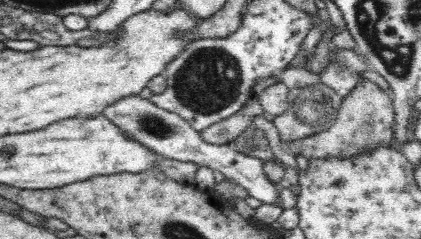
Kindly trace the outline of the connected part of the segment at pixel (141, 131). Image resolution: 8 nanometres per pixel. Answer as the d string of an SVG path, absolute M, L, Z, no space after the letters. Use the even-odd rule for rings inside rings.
M139 94L129 96L103 110L103 116L108 118L115 126L120 127L129 137L136 139L145 147L154 151L160 157L177 159L177 161L191 161L198 167L208 167L211 171L221 171L228 179L233 179L238 185L249 192L249 195L262 201L264 204L279 206L284 210L281 204L280 192L282 188L277 183L273 183L264 170L265 159L246 156L233 148L230 143L215 144L203 141L200 132L193 127L188 126L179 115L167 113L165 110L153 105L147 96L141 98Z

